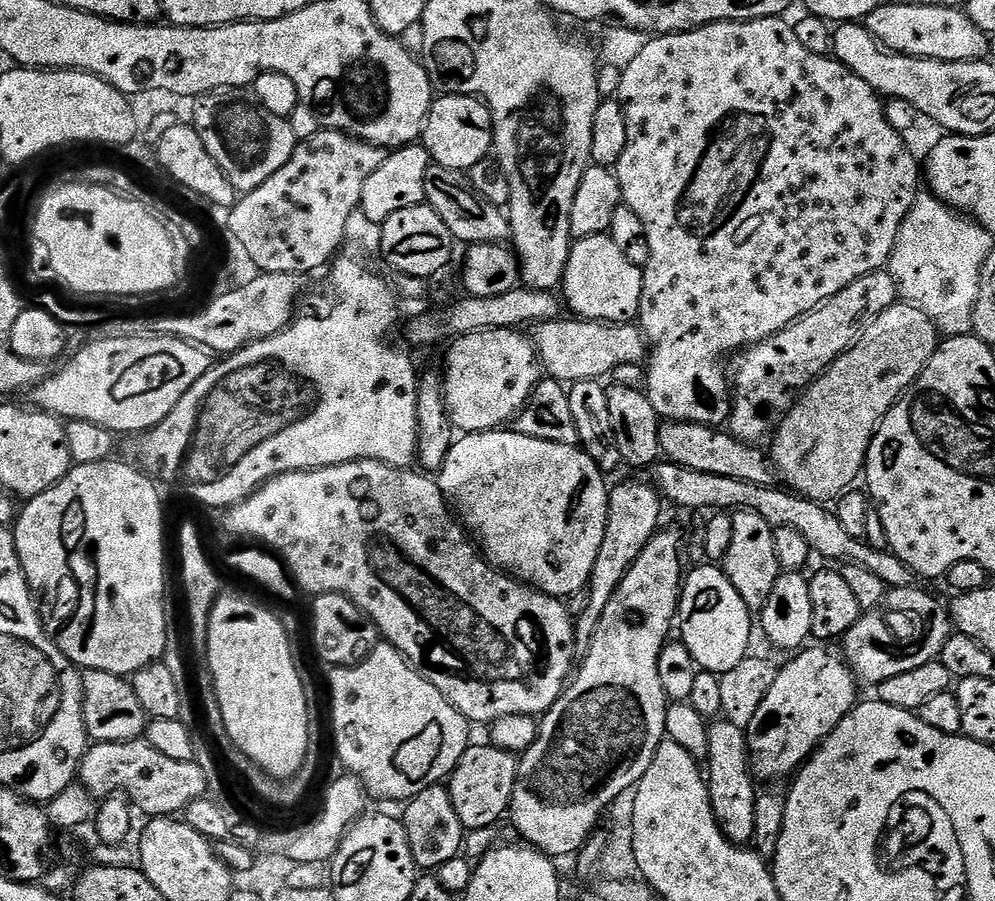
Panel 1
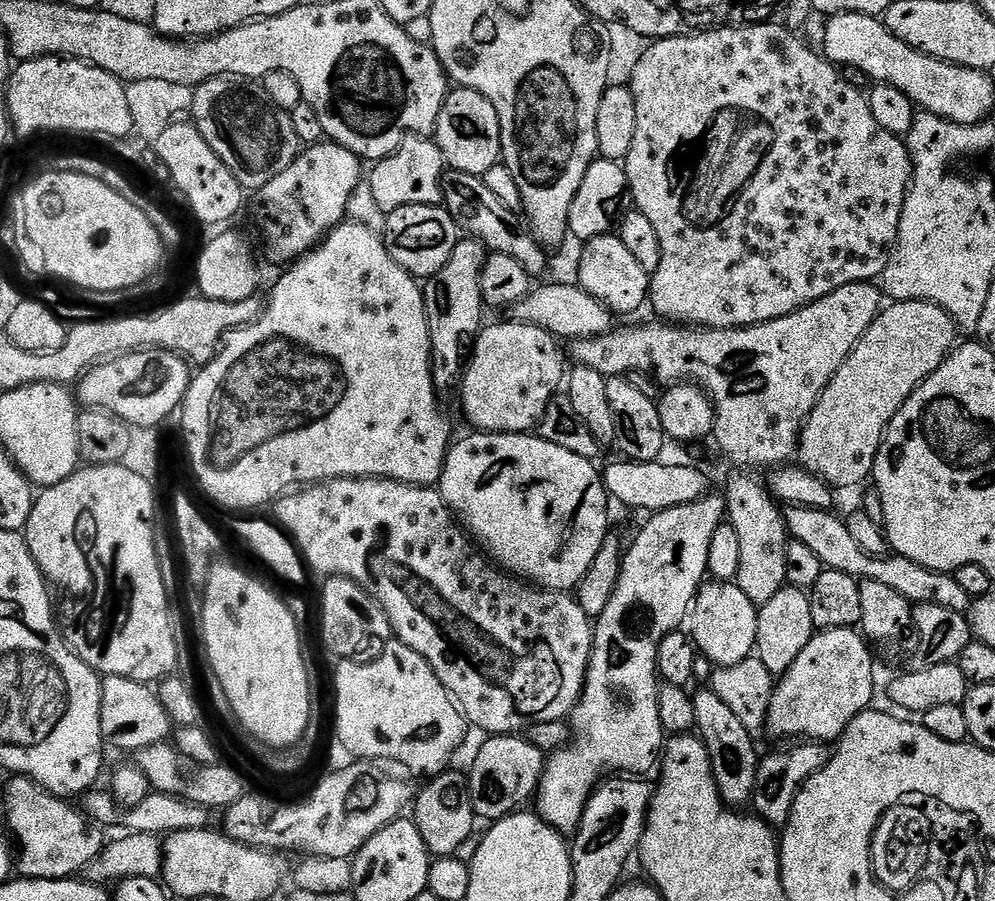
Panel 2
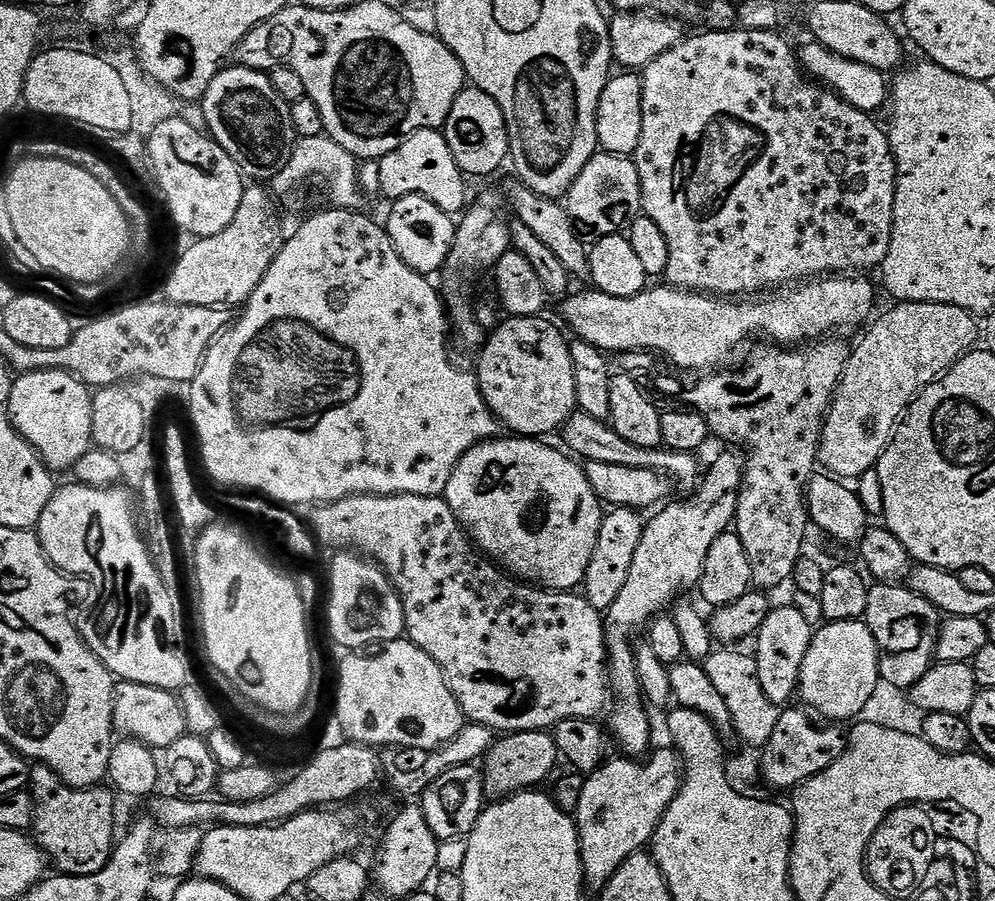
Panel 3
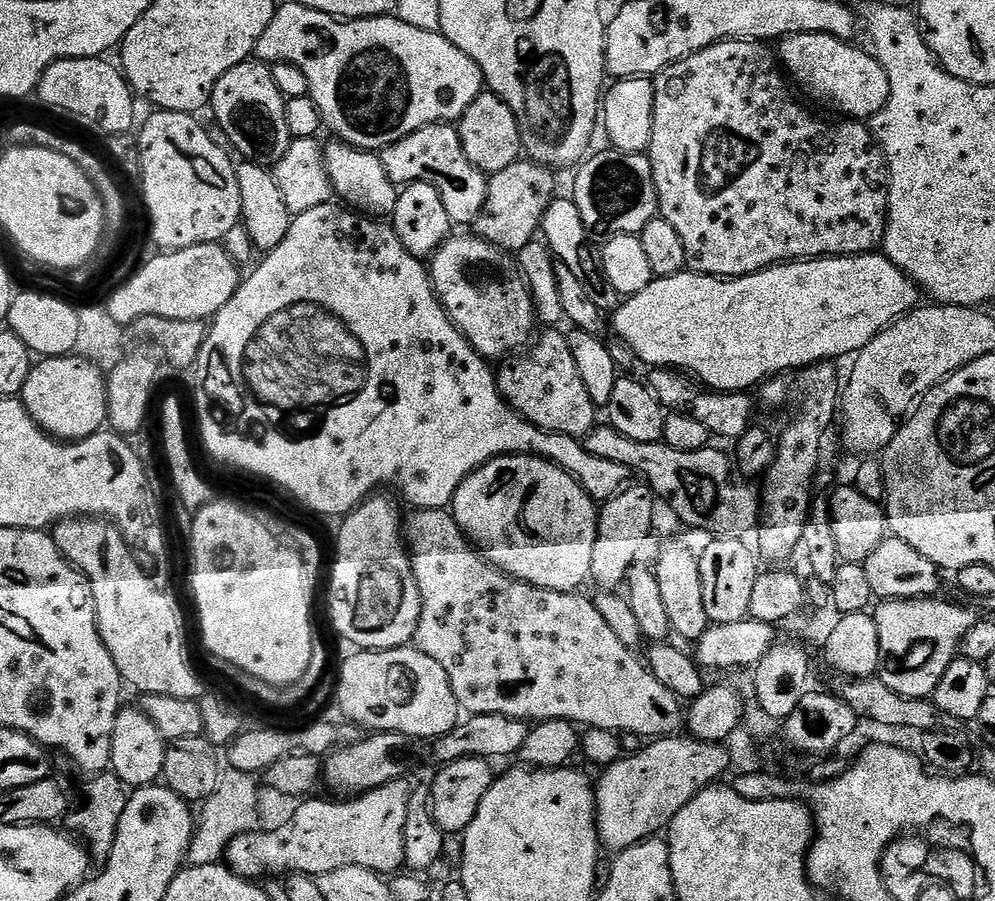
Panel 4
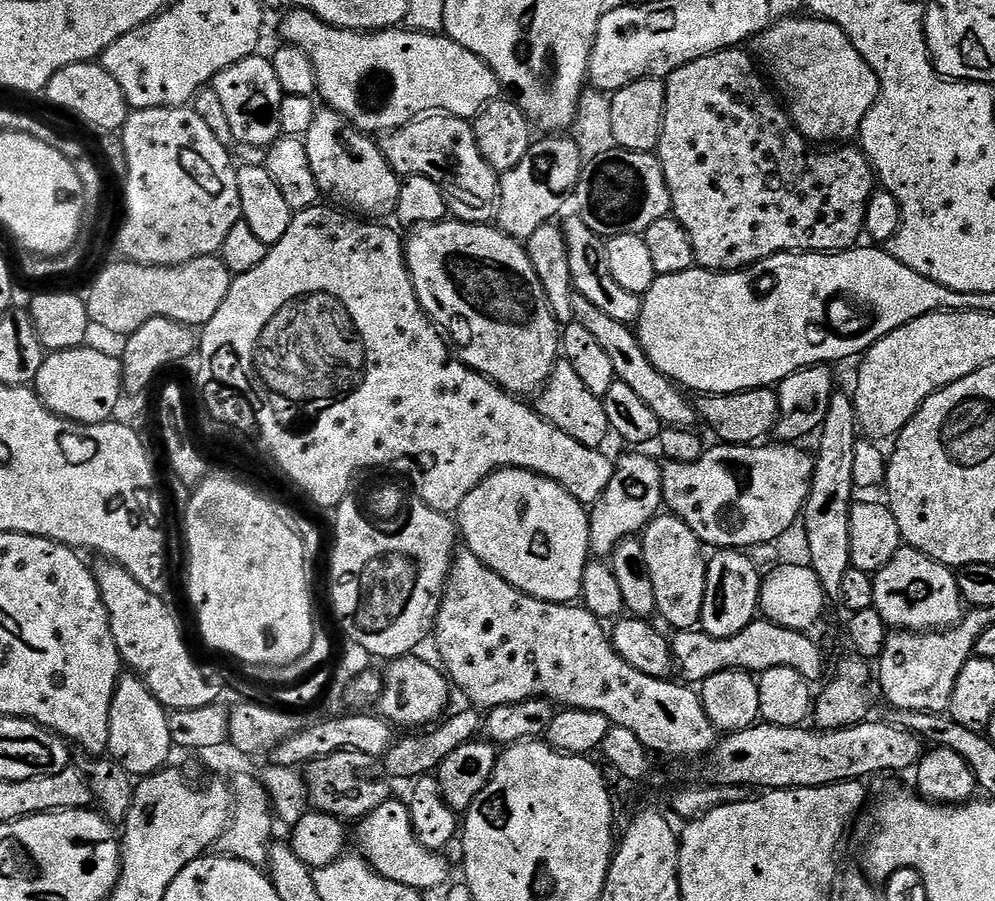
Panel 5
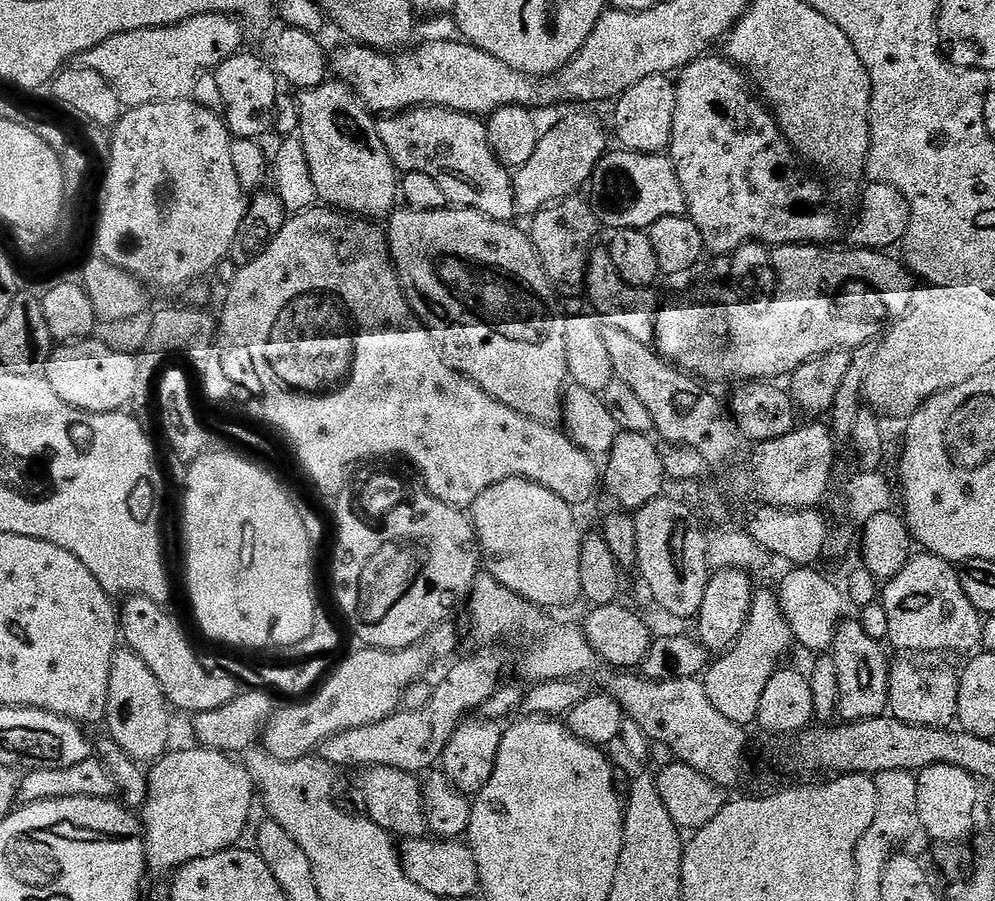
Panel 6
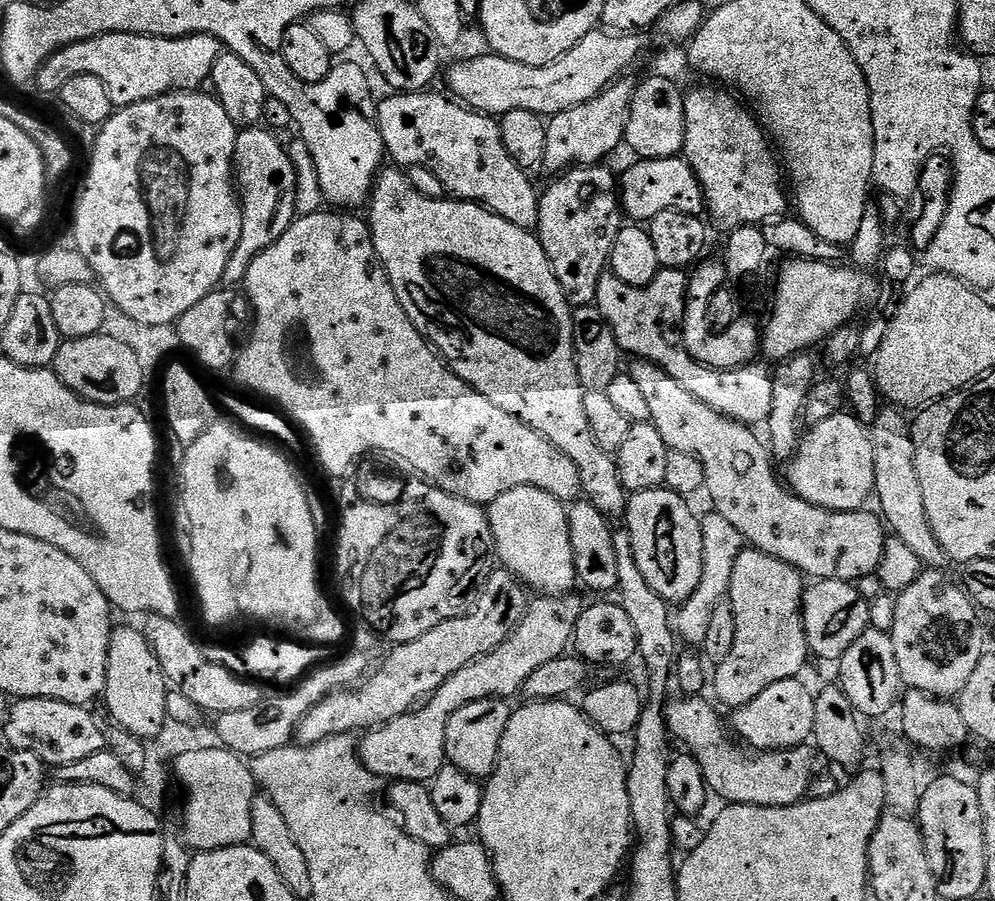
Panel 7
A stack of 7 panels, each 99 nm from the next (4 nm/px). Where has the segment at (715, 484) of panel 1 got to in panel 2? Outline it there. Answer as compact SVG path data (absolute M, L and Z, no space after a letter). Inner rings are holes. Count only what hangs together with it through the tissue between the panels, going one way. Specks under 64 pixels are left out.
M630 460L619 461L621 464L603 465L604 488L609 497L628 508L637 508L643 514L670 510L674 506L692 504L709 495L708 476L691 468L688 464L664 464L660 460ZM792 506L784 512L784 521L788 524L788 535L791 539L810 546L810 551L824 563L825 569L833 568L842 574L850 574L857 580L873 580L882 582L882 586L890 586L890 590L898 590L913 605L933 604L942 606L942 610L954 610L967 613L974 599L958 582L956 575L950 572L930 570L926 566L918 566L918 562L910 562L910 558L889 554L887 556L871 556L854 542L847 523L835 516L835 511L822 508L801 508Z

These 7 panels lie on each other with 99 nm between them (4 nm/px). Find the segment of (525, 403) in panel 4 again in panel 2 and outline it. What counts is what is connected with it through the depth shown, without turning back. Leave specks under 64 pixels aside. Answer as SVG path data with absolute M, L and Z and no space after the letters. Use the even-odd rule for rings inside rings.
M507 322L481 327L458 385L464 416L482 432L531 433L566 380L561 341L533 324Z

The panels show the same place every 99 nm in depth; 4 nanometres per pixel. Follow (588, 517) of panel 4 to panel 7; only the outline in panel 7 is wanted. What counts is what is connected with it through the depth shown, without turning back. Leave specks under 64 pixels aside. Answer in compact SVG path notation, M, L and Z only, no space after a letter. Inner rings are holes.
M518 486L514 490L506 490L494 502L487 505L488 521L492 531L494 556L500 560L505 569L511 572L521 584L533 593L541 596L567 596L577 587L576 567L574 566L574 550L570 546L570 526L568 525L568 508L546 490L538 490L534 486Z

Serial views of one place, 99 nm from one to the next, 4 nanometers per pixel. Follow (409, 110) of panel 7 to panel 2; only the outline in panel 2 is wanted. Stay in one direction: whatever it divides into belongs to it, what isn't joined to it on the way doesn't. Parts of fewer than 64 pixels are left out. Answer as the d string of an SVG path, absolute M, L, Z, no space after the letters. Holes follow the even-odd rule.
M408 138L401 143L400 149L384 160L375 161L372 177L367 177L370 190L374 190L374 199L382 206L385 214L398 210L402 206L426 206L444 203L444 191L440 185L444 178L446 165L440 147L432 138Z

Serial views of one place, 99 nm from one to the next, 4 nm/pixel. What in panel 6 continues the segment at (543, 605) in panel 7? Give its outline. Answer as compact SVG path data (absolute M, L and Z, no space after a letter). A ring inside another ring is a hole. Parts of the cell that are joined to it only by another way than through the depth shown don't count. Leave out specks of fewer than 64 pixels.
M484 646L481 652L460 660L444 676L444 681L437 688L431 689L428 701L423 708L409 708L397 710L392 715L382 718L382 722L374 722L370 726L358 726L358 730L346 730L342 734L334 734L332 738L320 745L318 755L321 760L327 760L333 768L343 770L363 770L374 766L390 766L394 770L406 770L413 774L424 774L435 769L444 759L446 742L460 725L460 721L469 714L475 713L490 698L490 694L497 692L504 676L504 656L500 652L491 652L491 647Z

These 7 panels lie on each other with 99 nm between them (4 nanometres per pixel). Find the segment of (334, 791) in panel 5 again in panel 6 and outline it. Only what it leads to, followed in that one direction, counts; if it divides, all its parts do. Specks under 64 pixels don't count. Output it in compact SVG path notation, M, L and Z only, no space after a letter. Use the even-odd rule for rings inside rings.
M374 766L357 771L352 780L352 796L361 804L363 815L373 820L382 830L391 832L393 837L419 840L428 832L428 823L424 817L424 789L419 775L406 770L394 770L390 766Z

